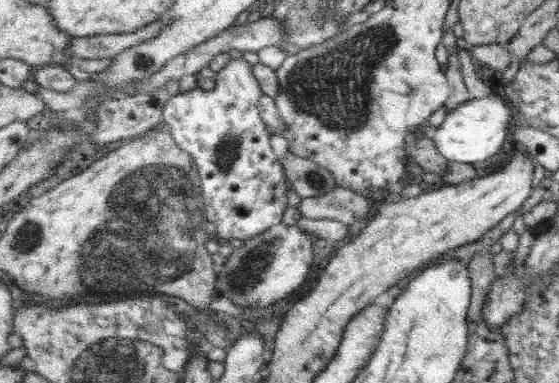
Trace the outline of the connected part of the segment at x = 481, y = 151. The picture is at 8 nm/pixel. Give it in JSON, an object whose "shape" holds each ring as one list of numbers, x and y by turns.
{"shape":[[499,95,470,98,452,110,447,111,442,125,431,131,430,138,435,148,447,159,460,163,485,162,497,154,510,133,512,119,516,118,514,108,505,103]]}

